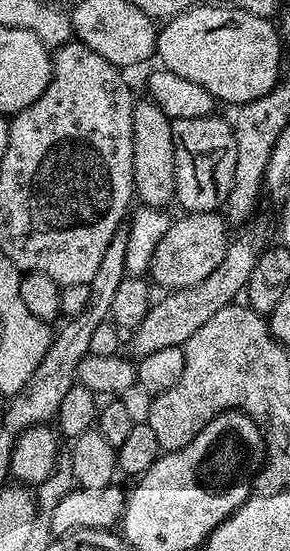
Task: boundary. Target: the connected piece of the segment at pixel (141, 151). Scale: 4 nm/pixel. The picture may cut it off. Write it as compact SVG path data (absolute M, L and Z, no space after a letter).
M139 99L133 111L133 179L135 197L140 206L149 209L168 208L175 196L175 144L171 118L150 99Z

